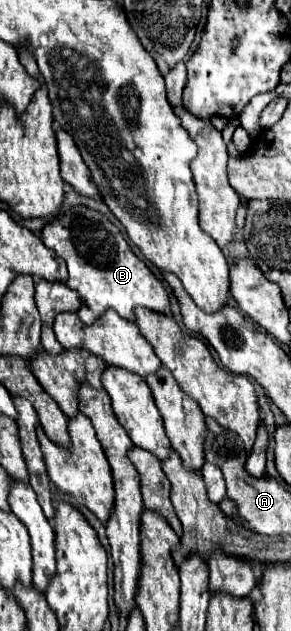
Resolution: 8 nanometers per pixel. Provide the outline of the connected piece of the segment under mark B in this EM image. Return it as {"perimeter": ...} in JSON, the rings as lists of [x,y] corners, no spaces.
{"perimeter":[[[72,207],[62,217],[54,219],[42,229],[42,241],[68,265],[68,287],[78,291],[82,307],[78,317],[92,325],[108,309],[114,309],[120,317],[134,323],[134,309],[146,307],[152,311],[168,313],[170,297],[164,285],[154,273],[132,253],[130,245],[122,237],[116,225],[112,225],[102,213],[88,207]]]}

